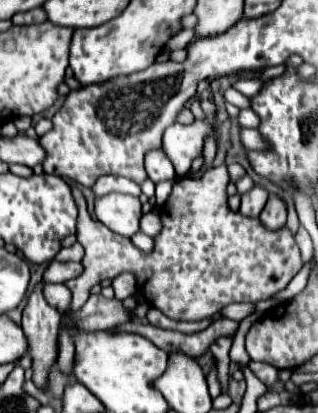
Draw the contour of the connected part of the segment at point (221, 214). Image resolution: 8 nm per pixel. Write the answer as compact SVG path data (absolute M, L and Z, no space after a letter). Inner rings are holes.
M210 166L200 176L178 180L166 206L160 208L162 230L154 236L152 252L142 252L102 222L88 216L84 196L74 186L78 202L78 242L84 246L84 274L66 282L72 290L72 310L78 310L90 296L90 288L124 272L136 276L138 292L150 306L156 306L174 320L202 320L214 316L232 302L260 302L278 294L302 268L294 236L282 228L268 232L258 218L244 218L226 204L226 166Z

